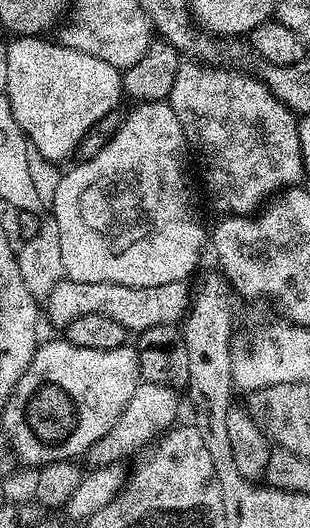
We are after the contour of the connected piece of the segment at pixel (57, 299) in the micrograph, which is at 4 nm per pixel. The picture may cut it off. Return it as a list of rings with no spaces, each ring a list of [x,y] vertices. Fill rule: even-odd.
[[[65,279],[54,287],[46,305],[47,320],[49,317],[60,327],[78,319],[78,315],[106,315],[106,319],[115,319],[133,334],[144,333],[159,325],[183,322],[190,308],[190,285],[188,281],[179,281],[162,283],[162,287],[122,287],[122,283],[78,283]]]

